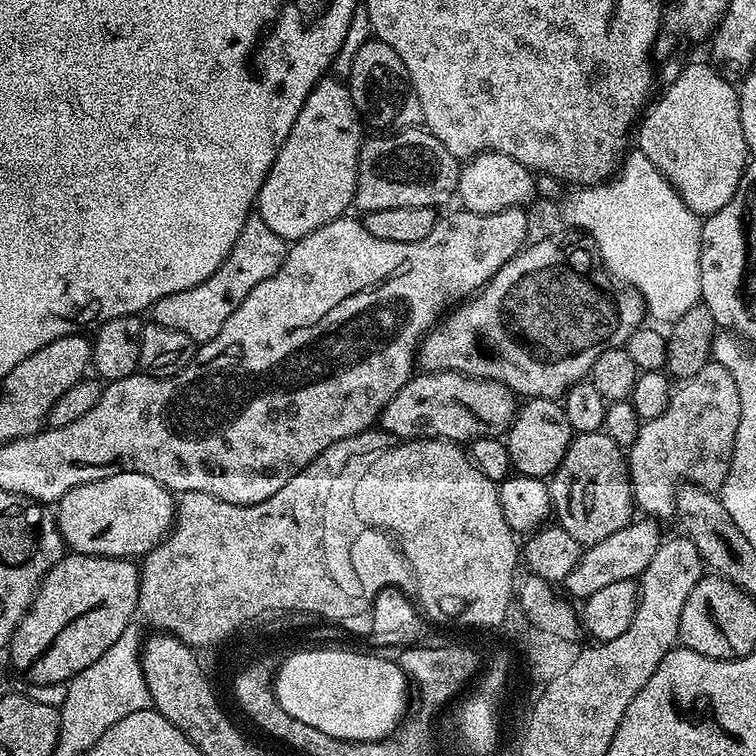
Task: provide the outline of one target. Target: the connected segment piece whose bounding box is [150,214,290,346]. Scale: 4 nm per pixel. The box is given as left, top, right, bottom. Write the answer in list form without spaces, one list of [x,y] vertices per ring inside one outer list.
[[[249,214],[238,233],[234,238],[234,246],[230,246],[230,254],[206,278],[206,282],[198,282],[198,286],[190,286],[190,290],[178,290],[178,294],[166,294],[166,298],[158,298],[158,302],[150,309],[150,316],[155,323],[162,326],[170,326],[170,330],[182,330],[198,346],[210,342],[226,326],[226,318],[242,306],[246,294],[258,286],[270,274],[278,274],[278,266],[286,258],[290,244],[283,240],[266,222],[262,222],[259,214]]]

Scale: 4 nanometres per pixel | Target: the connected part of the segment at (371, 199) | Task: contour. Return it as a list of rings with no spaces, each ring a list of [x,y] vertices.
[[[423,127],[405,128],[399,132],[391,134],[373,135],[373,140],[365,139],[360,145],[360,153],[358,154],[358,182],[356,183],[355,207],[361,213],[373,212],[374,210],[394,210],[394,206],[422,206],[423,208],[439,209],[440,204],[444,204],[448,199],[456,196],[456,187],[458,186],[458,178],[462,167],[461,161],[457,160],[454,154],[450,154],[450,150],[446,150],[446,146],[442,146],[442,142],[438,142],[438,138],[434,138],[432,133]]]

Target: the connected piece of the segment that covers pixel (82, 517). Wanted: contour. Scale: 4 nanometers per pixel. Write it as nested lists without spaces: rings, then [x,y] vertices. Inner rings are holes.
[[[119,472],[74,486],[61,500],[55,501],[54,515],[60,536],[73,553],[82,556],[109,556],[119,560],[143,558],[172,531],[176,519],[176,500],[166,486],[154,482],[154,478],[146,478],[146,474]]]

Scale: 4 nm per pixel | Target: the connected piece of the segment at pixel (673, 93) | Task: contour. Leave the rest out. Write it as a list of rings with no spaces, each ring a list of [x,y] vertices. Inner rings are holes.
[[[685,63],[678,78],[674,78],[674,82],[663,89],[665,92],[661,94],[660,101],[658,96],[651,105],[652,113],[650,108],[647,115],[639,121],[638,131],[634,136],[635,143],[636,140],[640,143],[637,144],[639,152],[646,154],[646,158],[654,162],[656,169],[668,179],[682,202],[686,202],[688,211],[700,218],[713,216],[718,210],[722,210],[722,206],[726,206],[726,202],[730,202],[730,198],[734,198],[734,190],[738,190],[738,182],[750,163],[750,153],[740,121],[740,94],[737,85],[731,84],[727,78],[729,79],[711,63]]]

